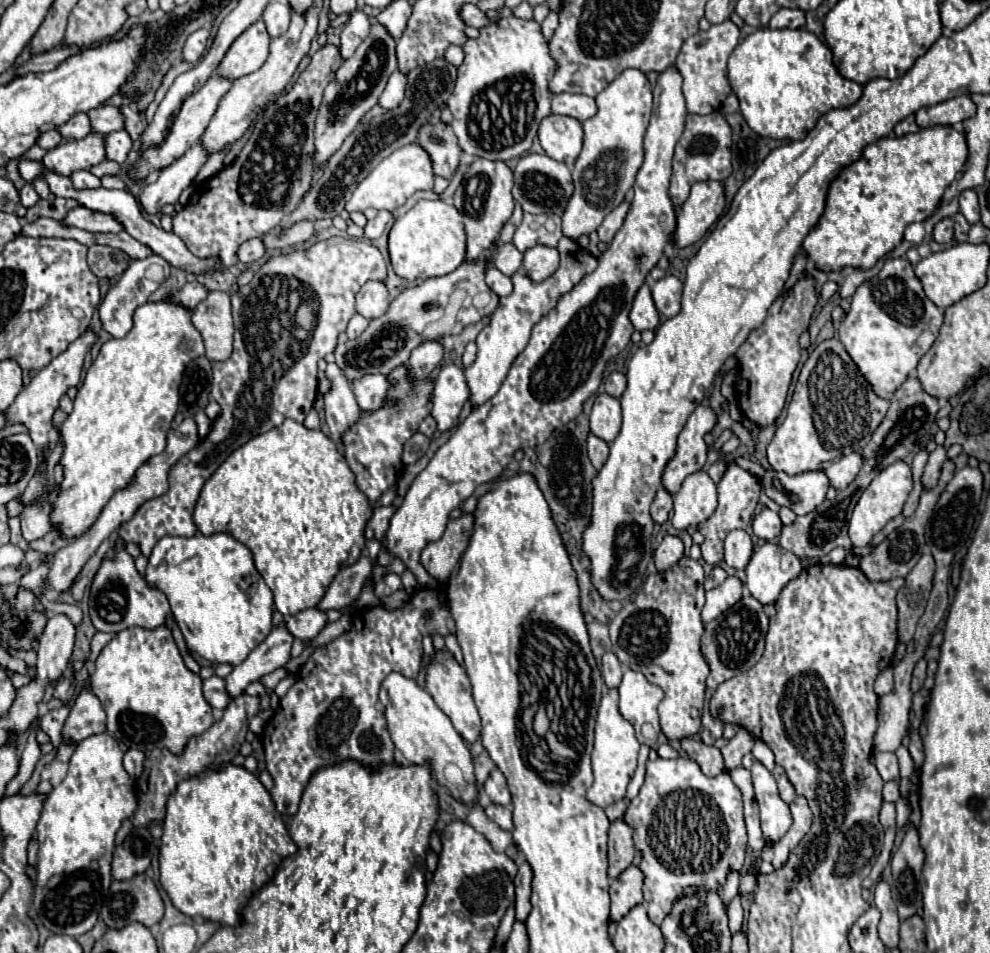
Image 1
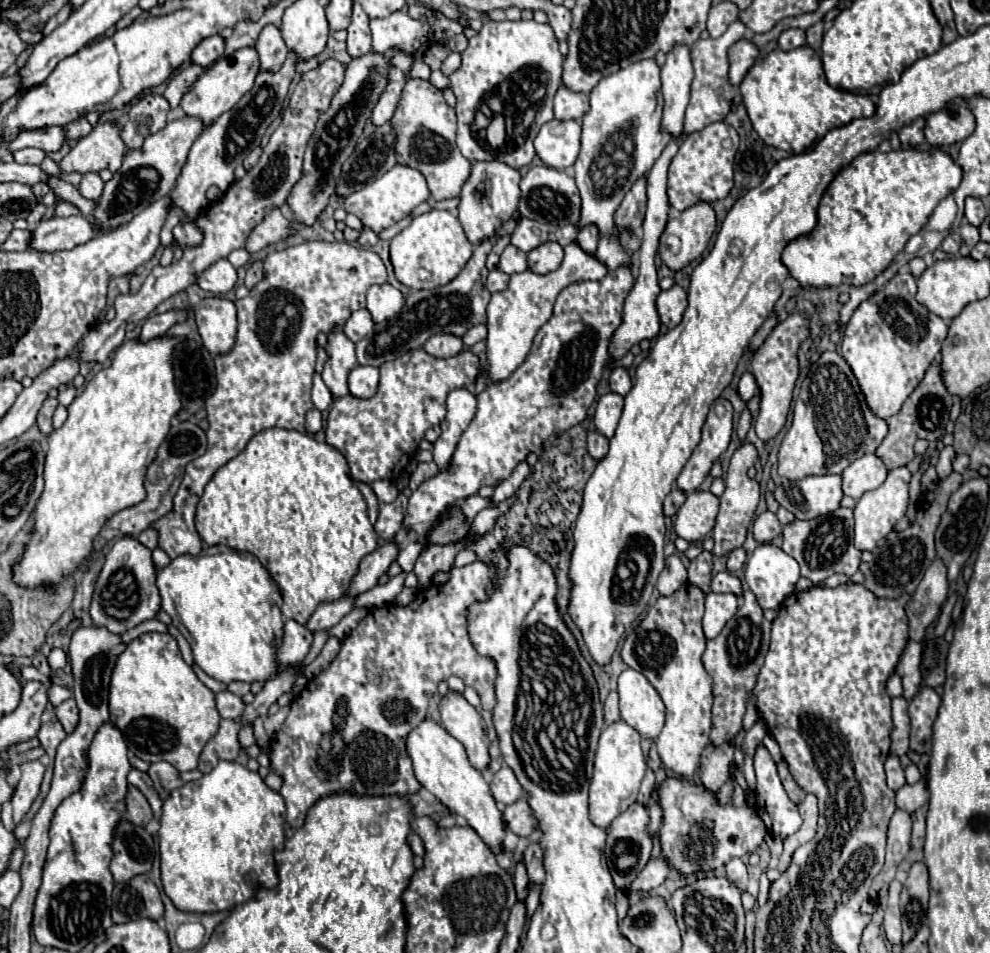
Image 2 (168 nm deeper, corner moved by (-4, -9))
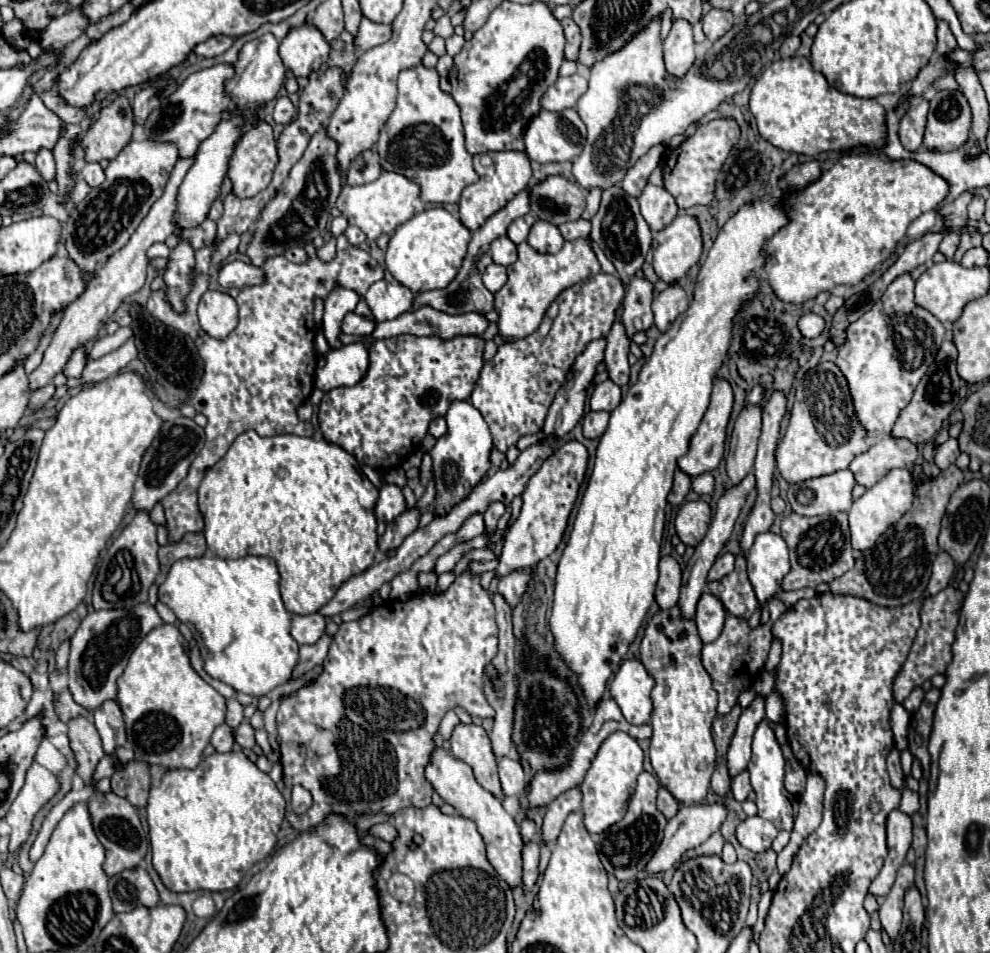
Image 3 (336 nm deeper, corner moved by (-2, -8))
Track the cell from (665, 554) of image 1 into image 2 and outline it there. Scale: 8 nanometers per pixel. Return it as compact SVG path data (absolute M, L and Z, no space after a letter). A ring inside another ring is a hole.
M670 555L666 559L664 571L656 581L656 587L660 595L672 595L682 583L686 583L686 567L678 555Z

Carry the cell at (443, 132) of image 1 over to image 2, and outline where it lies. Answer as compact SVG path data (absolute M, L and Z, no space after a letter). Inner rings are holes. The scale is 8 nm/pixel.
M410 79L402 91L402 99L392 117L396 131L396 159L402 165L414 167L424 173L428 189L436 201L458 197L464 181L470 175L470 161L458 151L456 145L456 115L428 81Z

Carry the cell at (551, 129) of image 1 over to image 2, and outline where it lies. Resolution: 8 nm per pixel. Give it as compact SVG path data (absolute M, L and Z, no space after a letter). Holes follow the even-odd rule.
M552 119L542 125L538 137L534 139L534 147L548 167L560 171L572 167L580 153L580 123Z

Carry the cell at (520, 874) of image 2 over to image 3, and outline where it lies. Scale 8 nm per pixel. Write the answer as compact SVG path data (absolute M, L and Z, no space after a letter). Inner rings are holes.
M525 816L519 827L525 845L530 841L540 841L540 831L528 816Z

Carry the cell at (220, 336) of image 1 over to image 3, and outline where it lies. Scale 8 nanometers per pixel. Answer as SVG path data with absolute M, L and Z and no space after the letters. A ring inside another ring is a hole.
M206 290L198 304L200 326L212 338L226 338L238 324L236 300L220 290Z

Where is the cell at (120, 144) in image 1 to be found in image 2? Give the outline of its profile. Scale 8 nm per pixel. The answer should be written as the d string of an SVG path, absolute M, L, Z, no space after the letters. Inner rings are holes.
M150 93L140 97L130 113L128 113L128 121L122 127L122 141L126 143L128 151L134 151L138 147L142 147L144 139L150 137L152 133L156 133L160 127L166 125L166 115L168 115L170 107L168 101L162 95Z

